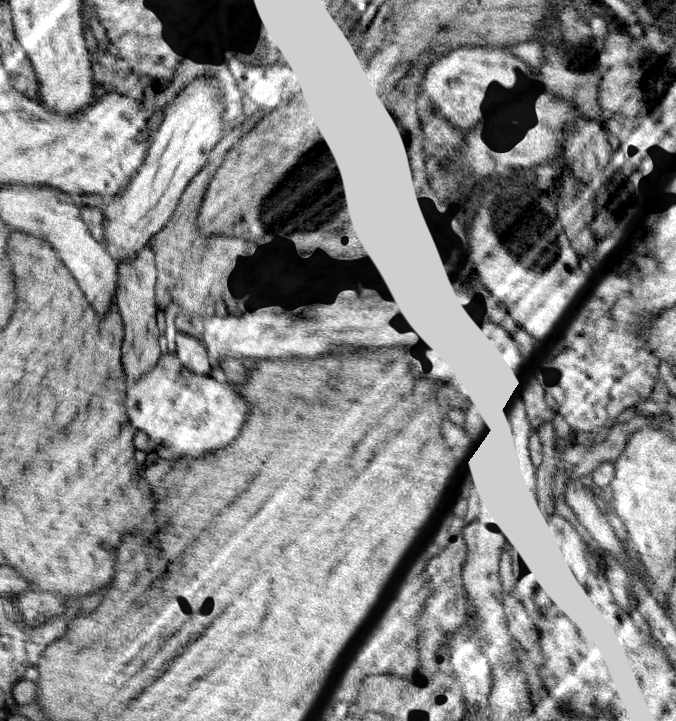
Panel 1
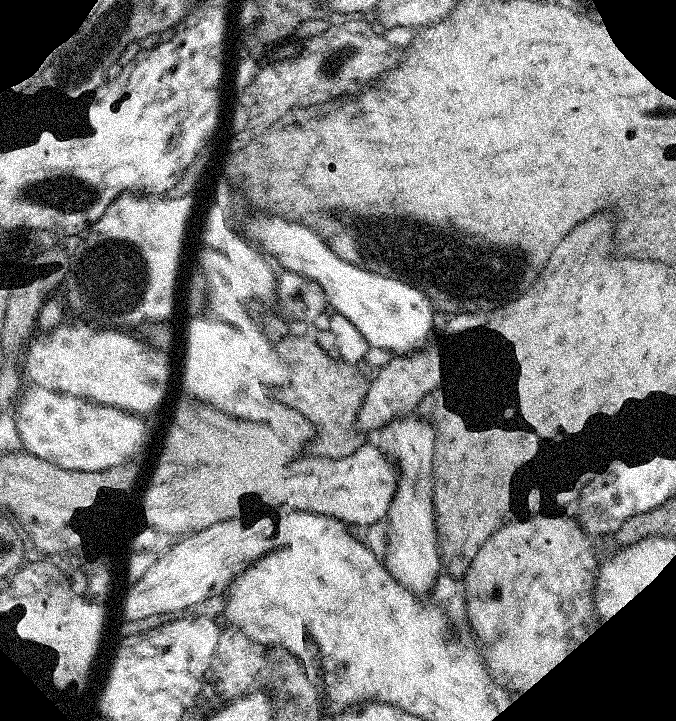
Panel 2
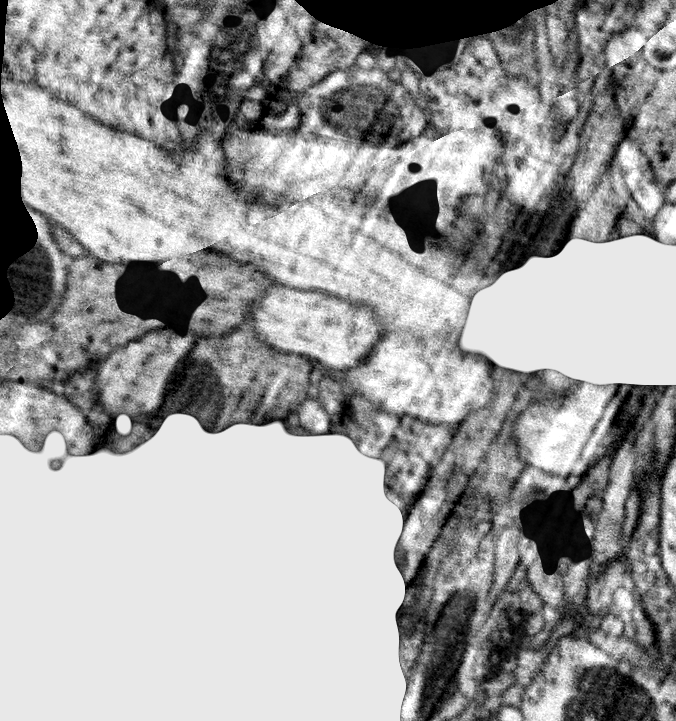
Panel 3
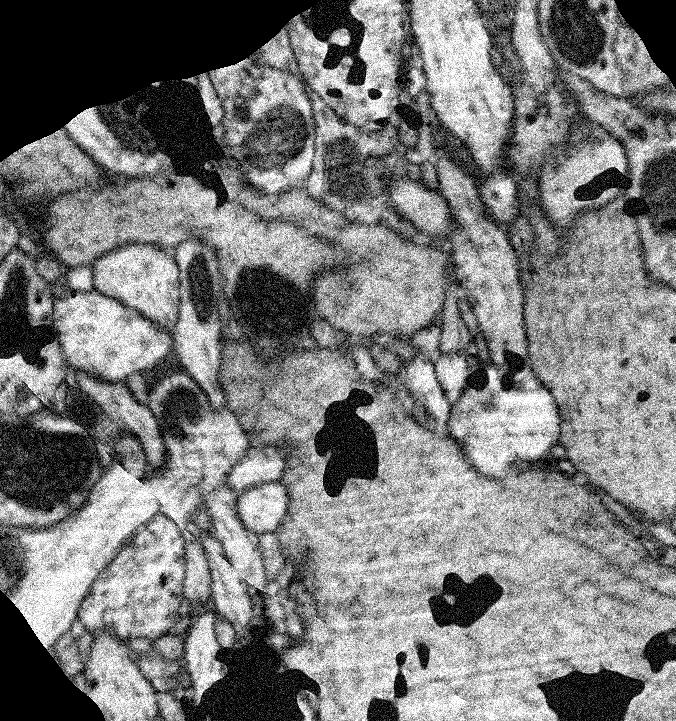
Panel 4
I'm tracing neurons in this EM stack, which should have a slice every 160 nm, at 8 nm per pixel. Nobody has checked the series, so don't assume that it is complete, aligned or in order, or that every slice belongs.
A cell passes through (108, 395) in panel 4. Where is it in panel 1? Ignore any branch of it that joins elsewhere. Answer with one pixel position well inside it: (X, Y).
(589, 146)

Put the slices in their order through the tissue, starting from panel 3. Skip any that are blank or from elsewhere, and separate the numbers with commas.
3, 2, 1, 4

